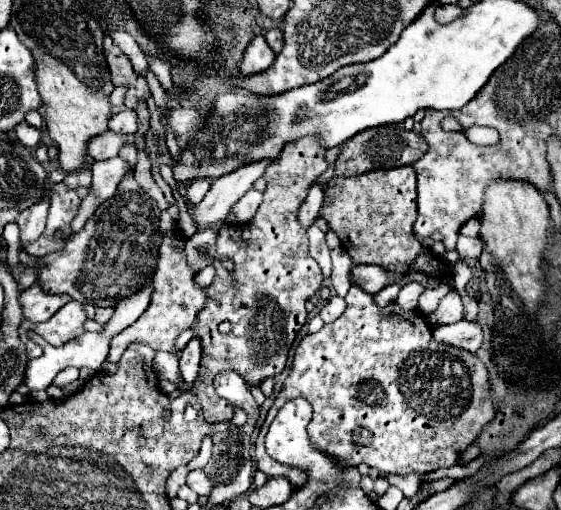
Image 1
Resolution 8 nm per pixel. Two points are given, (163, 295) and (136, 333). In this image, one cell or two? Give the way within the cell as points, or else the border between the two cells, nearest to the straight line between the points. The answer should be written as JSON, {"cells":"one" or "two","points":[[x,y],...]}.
{"cells":"one","points":[[157,310]]}

